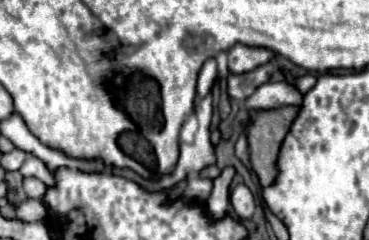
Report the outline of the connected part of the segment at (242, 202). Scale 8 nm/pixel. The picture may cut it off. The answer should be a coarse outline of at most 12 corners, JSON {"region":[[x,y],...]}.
{"region":[[246,184],[230,190],[230,206],[240,220],[254,214],[254,198]]}

